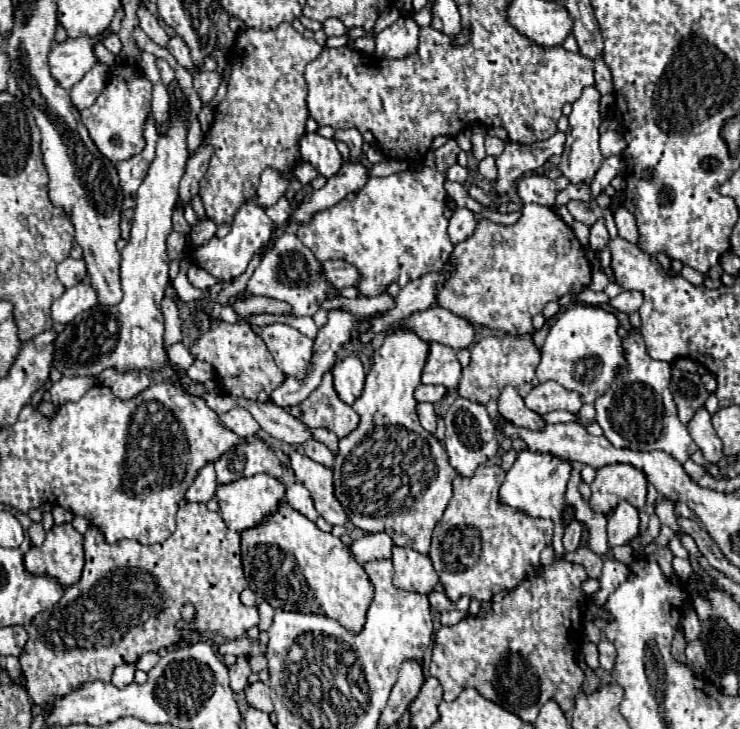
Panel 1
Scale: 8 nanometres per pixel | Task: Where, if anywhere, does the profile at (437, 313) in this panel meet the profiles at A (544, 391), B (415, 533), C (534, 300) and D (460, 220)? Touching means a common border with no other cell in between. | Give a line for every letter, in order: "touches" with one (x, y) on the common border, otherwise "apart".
A: apart
B: touches (414, 332)
C: touches (456, 314)
D: apart

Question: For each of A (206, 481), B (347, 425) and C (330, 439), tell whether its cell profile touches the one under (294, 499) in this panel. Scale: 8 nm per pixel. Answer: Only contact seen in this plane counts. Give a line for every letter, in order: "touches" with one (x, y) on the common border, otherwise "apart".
A: apart
B: apart
C: apart

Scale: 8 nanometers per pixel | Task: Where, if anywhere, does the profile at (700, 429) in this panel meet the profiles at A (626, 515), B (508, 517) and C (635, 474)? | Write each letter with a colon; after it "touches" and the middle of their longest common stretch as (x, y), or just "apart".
A: apart
B: apart
C: apart

